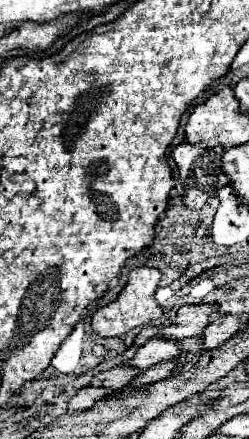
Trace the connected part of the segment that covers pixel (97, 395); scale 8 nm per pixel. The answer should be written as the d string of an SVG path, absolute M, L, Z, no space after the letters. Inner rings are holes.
M85 387L81 389L71 401L69 401L69 409L75 409L75 411L85 411L85 409L91 409L95 401L101 401L103 397L109 397L113 395L115 391L113 389L103 389L103 387Z

